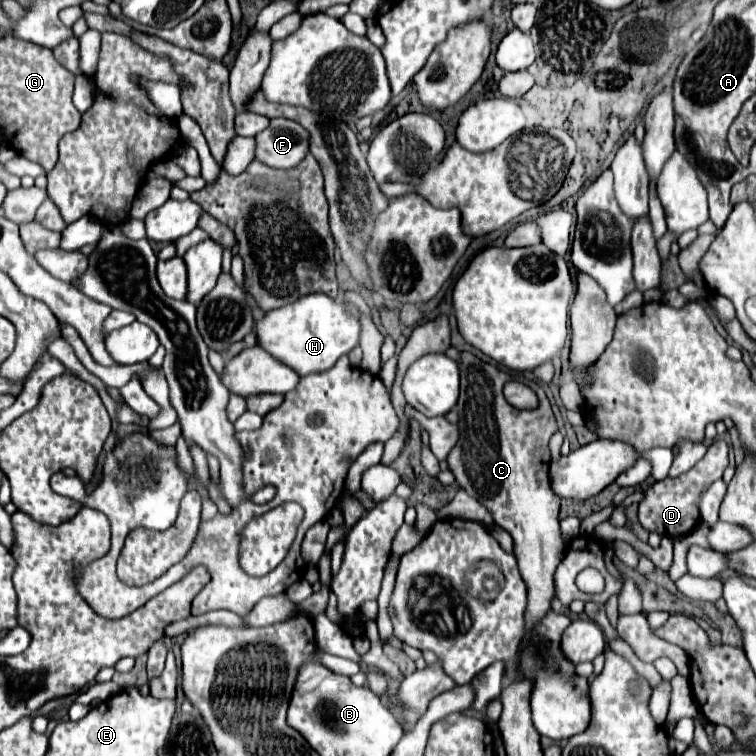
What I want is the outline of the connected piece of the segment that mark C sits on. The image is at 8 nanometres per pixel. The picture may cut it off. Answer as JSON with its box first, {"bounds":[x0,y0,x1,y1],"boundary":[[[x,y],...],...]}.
{"bounds":[448,352,566,646],"boundary":[[[462,352],[462,358],[460,358],[460,400],[458,400],[458,406],[456,406],[456,408],[458,408],[458,414],[460,414],[460,420],[458,420],[460,440],[458,440],[458,444],[454,446],[454,450],[450,452],[450,456],[448,456],[448,464],[450,464],[452,474],[456,476],[456,482],[460,484],[460,488],[464,488],[464,490],[466,490],[472,498],[476,498],[478,502],[482,502],[482,504],[492,512],[496,524],[498,524],[500,528],[504,528],[506,532],[510,532],[510,536],[514,538],[514,556],[516,556],[516,560],[518,560],[520,574],[522,574],[522,578],[524,578],[524,582],[526,582],[526,586],[528,586],[528,606],[526,606],[526,616],[524,616],[524,618],[526,618],[526,632],[524,632],[524,638],[522,638],[522,642],[520,642],[520,646],[524,646],[524,642],[528,642],[528,634],[532,634],[532,630],[536,628],[536,618],[544,618],[544,614],[548,614],[548,610],[552,610],[552,598],[554,598],[554,594],[556,594],[556,590],[554,590],[554,570],[556,570],[556,566],[558,566],[558,564],[562,562],[562,558],[564,558],[566,544],[564,544],[564,540],[562,540],[562,536],[560,536],[560,524],[558,524],[560,498],[552,492],[552,488],[550,488],[550,478],[548,478],[548,466],[550,466],[548,440],[550,440],[550,436],[558,430],[556,418],[554,418],[554,414],[552,414],[552,408],[550,408],[550,402],[548,402],[544,390],[542,390],[536,382],[530,382],[530,388],[532,388],[532,390],[536,392],[536,396],[538,396],[538,406],[536,406],[534,410],[518,410],[518,408],[510,406],[510,404],[506,402],[504,394],[502,394],[504,384],[510,382],[510,380],[512,380],[510,374],[498,370],[496,366],[492,368],[490,364],[482,362],[480,358],[476,358],[476,356],[470,354],[470,352]]]}

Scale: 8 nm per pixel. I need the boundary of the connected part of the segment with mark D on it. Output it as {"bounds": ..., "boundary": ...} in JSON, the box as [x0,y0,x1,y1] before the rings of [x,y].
{"bounds":[638,440,728,540],"boundary":[[[716,440],[708,448],[708,454],[692,470],[684,472],[678,478],[666,478],[646,488],[646,498],[640,502],[640,510],[638,510],[638,520],[642,528],[648,532],[656,532],[660,536],[668,536],[672,540],[690,534],[702,522],[698,516],[700,496],[708,490],[708,486],[714,480],[722,478],[726,466],[728,466],[728,446],[724,440]]]}

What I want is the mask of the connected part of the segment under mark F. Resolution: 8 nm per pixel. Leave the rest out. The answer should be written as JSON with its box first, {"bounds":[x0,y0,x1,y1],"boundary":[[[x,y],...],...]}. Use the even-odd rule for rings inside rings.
{"bounds":[254,118,310,168],"boundary":[[[272,118],[268,130],[254,136],[256,160],[272,168],[294,168],[310,150],[308,132],[294,120]]]}

